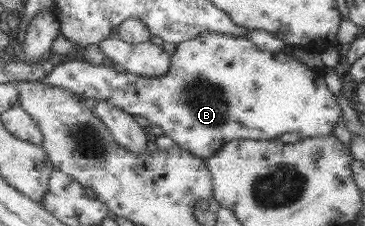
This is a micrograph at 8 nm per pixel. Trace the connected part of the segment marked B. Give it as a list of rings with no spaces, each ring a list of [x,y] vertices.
[[[201,32],[196,38],[187,40],[182,44],[177,44],[177,50],[173,52],[173,56],[170,58],[169,70],[165,72],[163,76],[141,76],[133,73],[127,73],[121,69],[115,67],[108,67],[105,65],[94,65],[91,62],[81,60],[69,61],[67,63],[57,65],[47,75],[47,78],[43,79],[45,84],[51,84],[51,86],[59,86],[59,88],[65,88],[73,94],[77,94],[84,99],[101,99],[107,100],[109,104],[115,104],[115,107],[119,107],[122,112],[131,116],[141,116],[151,123],[151,127],[158,126],[163,129],[164,135],[171,137],[175,140],[180,148],[191,152],[191,154],[207,159],[213,156],[225,143],[233,139],[249,139],[249,140],[271,140],[277,138],[285,132],[297,132],[299,136],[303,138],[313,138],[317,136],[334,136],[333,130],[337,126],[337,123],[342,121],[342,108],[337,103],[335,94],[329,90],[324,79],[324,71],[317,71],[310,69],[307,65],[300,62],[294,55],[288,55],[283,51],[277,53],[269,53],[260,49],[257,49],[253,42],[250,42],[245,37],[231,36],[223,34],[221,32]]]

